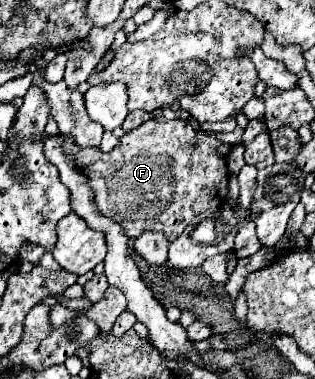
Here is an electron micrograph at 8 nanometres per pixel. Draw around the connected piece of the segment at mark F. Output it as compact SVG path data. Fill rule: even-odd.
M147 120L139 128L125 132L119 144L109 154L103 154L99 148L79 148L69 136L63 136L63 142L65 152L73 156L73 160L81 164L81 168L85 170L89 184L95 192L95 204L99 206L99 210L105 216L119 222L129 238L137 238L147 230L157 230L165 232L165 236L173 242L197 214L209 208L217 208L219 204L225 202L229 170L223 158L217 154L217 150L221 144L233 145L242 142L243 133L244 129L241 126L237 126L233 132L203 134L183 120L171 122Z

